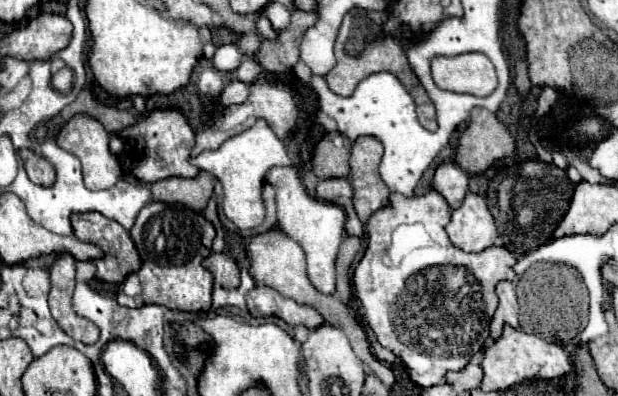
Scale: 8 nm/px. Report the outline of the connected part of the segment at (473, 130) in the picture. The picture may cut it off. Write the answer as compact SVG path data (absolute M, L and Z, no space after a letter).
M473 109L467 129L459 137L455 161L467 173L483 173L495 161L515 153L515 141L507 127L487 109Z

